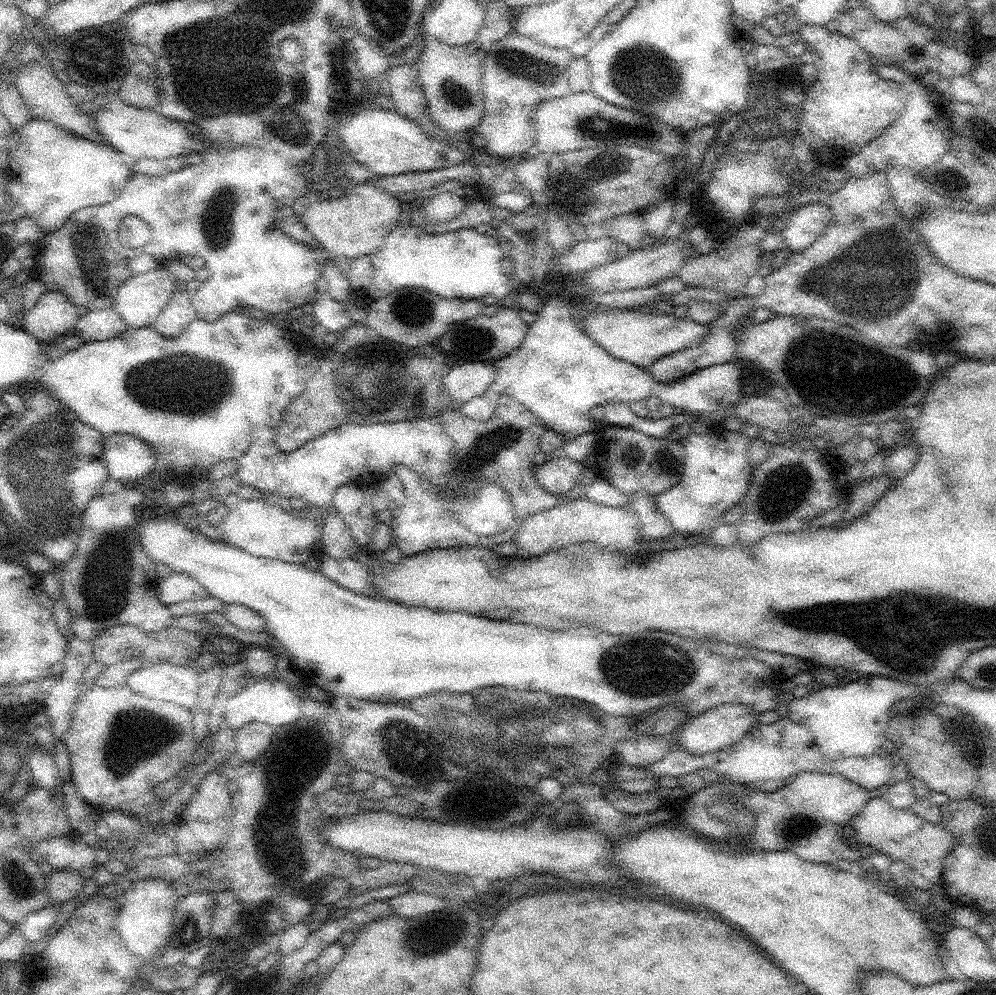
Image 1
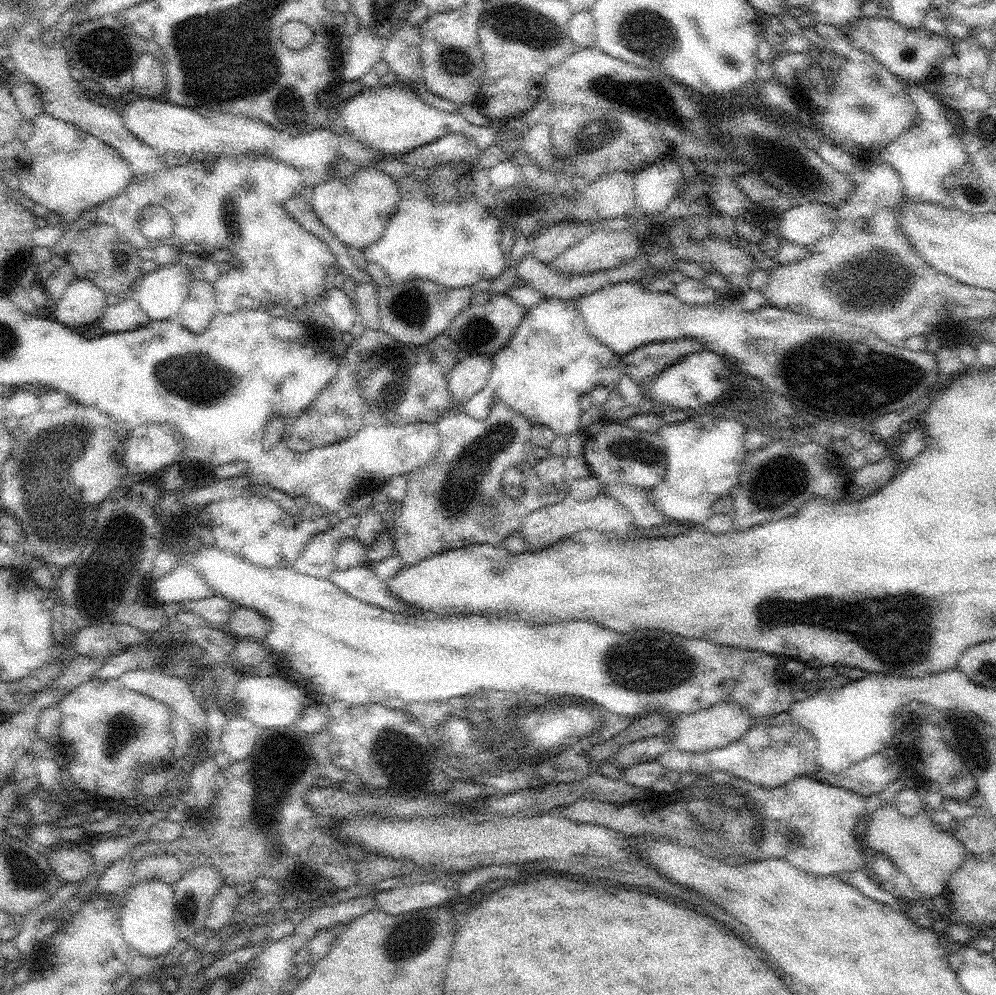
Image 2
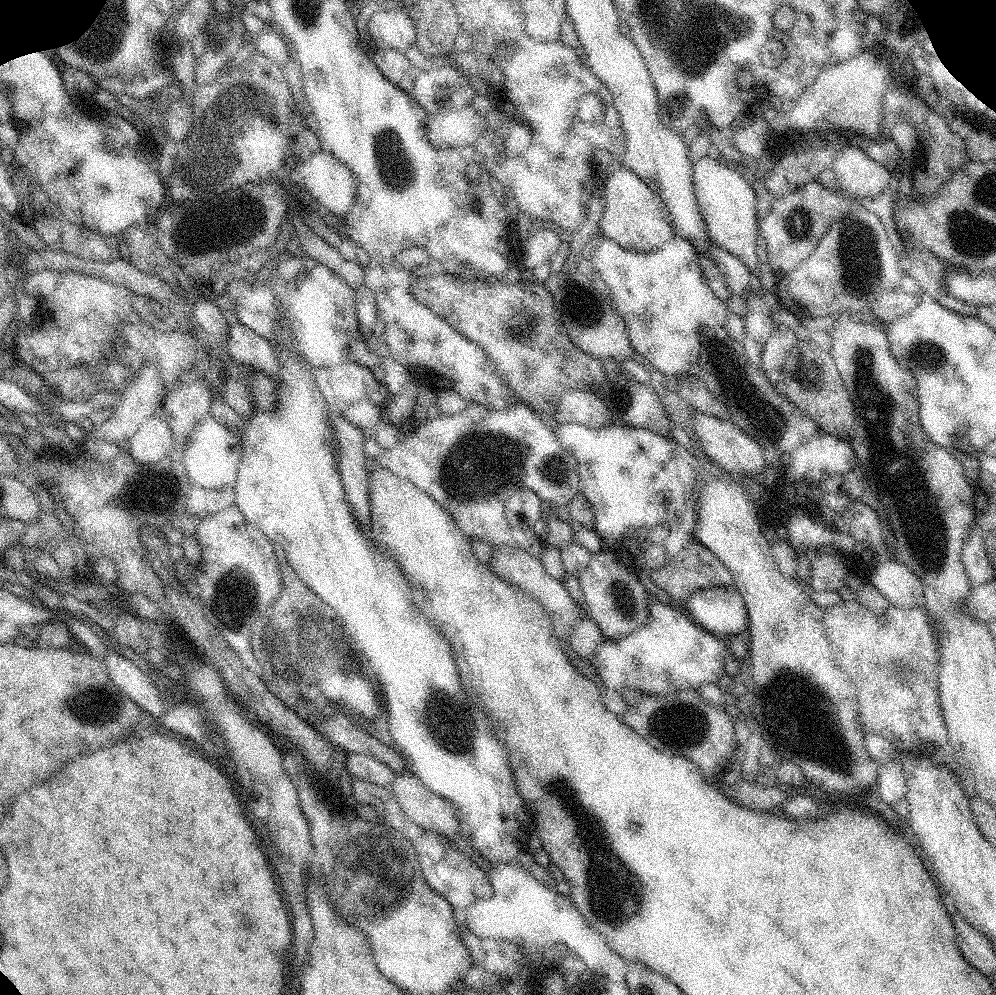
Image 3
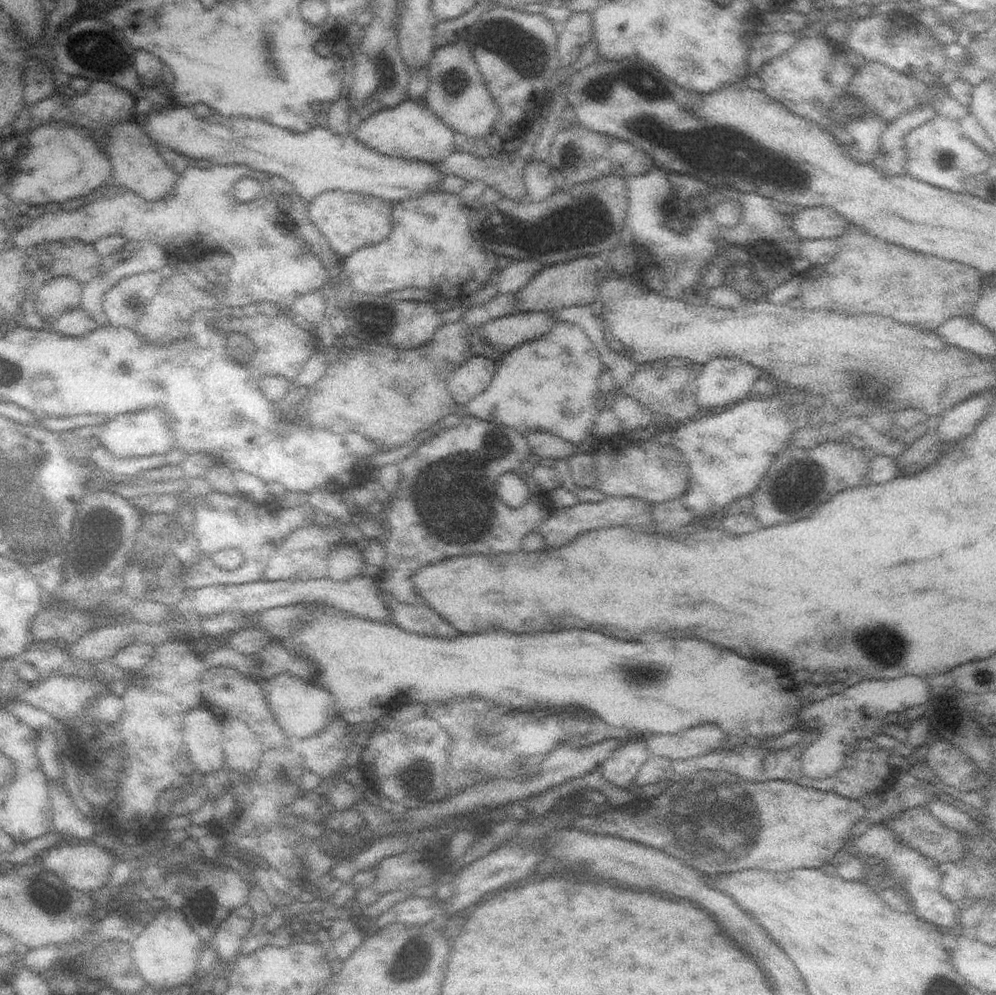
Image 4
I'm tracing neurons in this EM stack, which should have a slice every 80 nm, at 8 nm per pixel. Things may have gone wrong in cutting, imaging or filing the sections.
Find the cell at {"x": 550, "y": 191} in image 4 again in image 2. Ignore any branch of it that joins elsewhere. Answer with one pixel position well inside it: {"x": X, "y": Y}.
{"x": 538, "y": 141}

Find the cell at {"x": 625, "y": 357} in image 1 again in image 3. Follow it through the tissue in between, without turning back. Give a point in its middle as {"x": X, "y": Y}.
{"x": 812, "y": 706}

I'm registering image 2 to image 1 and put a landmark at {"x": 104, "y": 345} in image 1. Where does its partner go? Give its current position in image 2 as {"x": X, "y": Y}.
{"x": 131, "y": 337}

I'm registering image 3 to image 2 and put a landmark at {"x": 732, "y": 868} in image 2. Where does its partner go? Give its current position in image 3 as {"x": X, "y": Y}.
{"x": 340, "y": 909}

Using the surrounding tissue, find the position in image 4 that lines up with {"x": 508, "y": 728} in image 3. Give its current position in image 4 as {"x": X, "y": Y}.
{"x": 684, "y": 631}

